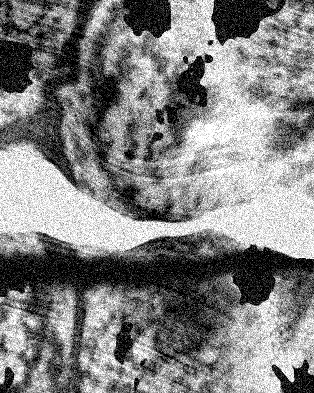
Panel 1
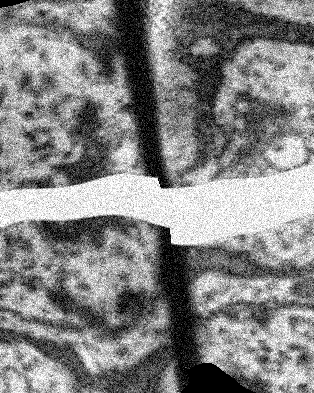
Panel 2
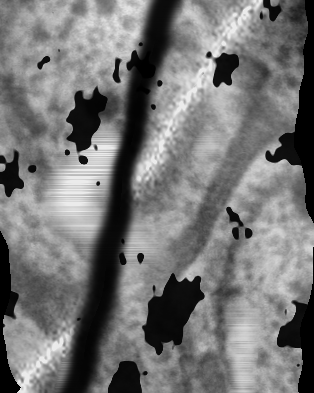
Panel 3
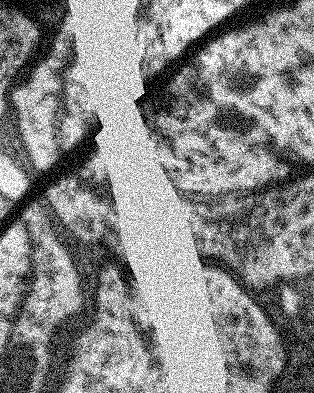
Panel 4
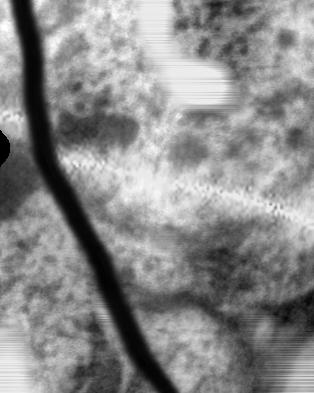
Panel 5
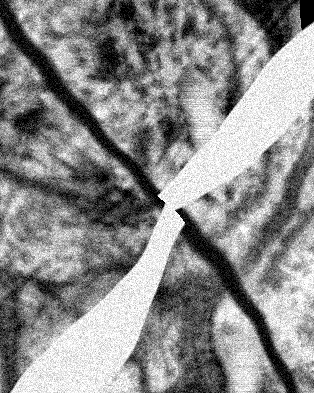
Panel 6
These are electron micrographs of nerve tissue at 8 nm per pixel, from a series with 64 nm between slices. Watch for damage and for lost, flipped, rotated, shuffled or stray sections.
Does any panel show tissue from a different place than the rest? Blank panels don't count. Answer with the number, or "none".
none

